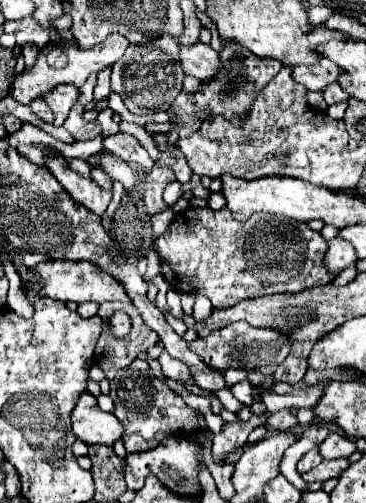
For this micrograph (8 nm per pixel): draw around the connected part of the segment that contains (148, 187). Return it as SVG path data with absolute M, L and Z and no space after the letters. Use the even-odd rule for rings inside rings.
M154 166L148 172L148 176L146 175L144 181L140 183L148 215L152 216L167 209L166 203L162 200L162 194L166 184L170 180L174 180L174 178L176 176L174 176L174 172L170 172L170 168L166 168L166 166Z

